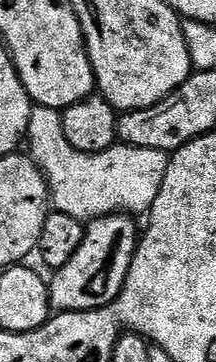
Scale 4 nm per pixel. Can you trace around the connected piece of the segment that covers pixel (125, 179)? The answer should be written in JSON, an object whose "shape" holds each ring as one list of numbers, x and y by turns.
{"shape":[[34,105,27,135,27,153,47,180,52,209,75,216,83,224,108,214,148,215,155,196,159,196,159,188,163,188,170,155,155,148,124,144,107,148,107,152,79,152,63,136,61,116,60,110]]}

